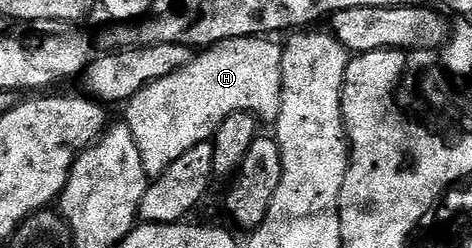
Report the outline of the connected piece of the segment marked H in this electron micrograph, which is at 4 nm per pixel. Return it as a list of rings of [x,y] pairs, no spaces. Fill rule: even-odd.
[[[268,36],[236,37],[210,45],[173,73],[174,94],[149,97],[155,89],[148,85],[128,102],[124,120],[135,135],[146,177],[158,177],[179,155],[213,138],[232,113],[252,113],[262,122],[276,122],[281,110],[282,46],[273,41]],[[197,97],[205,97],[205,105]]]

